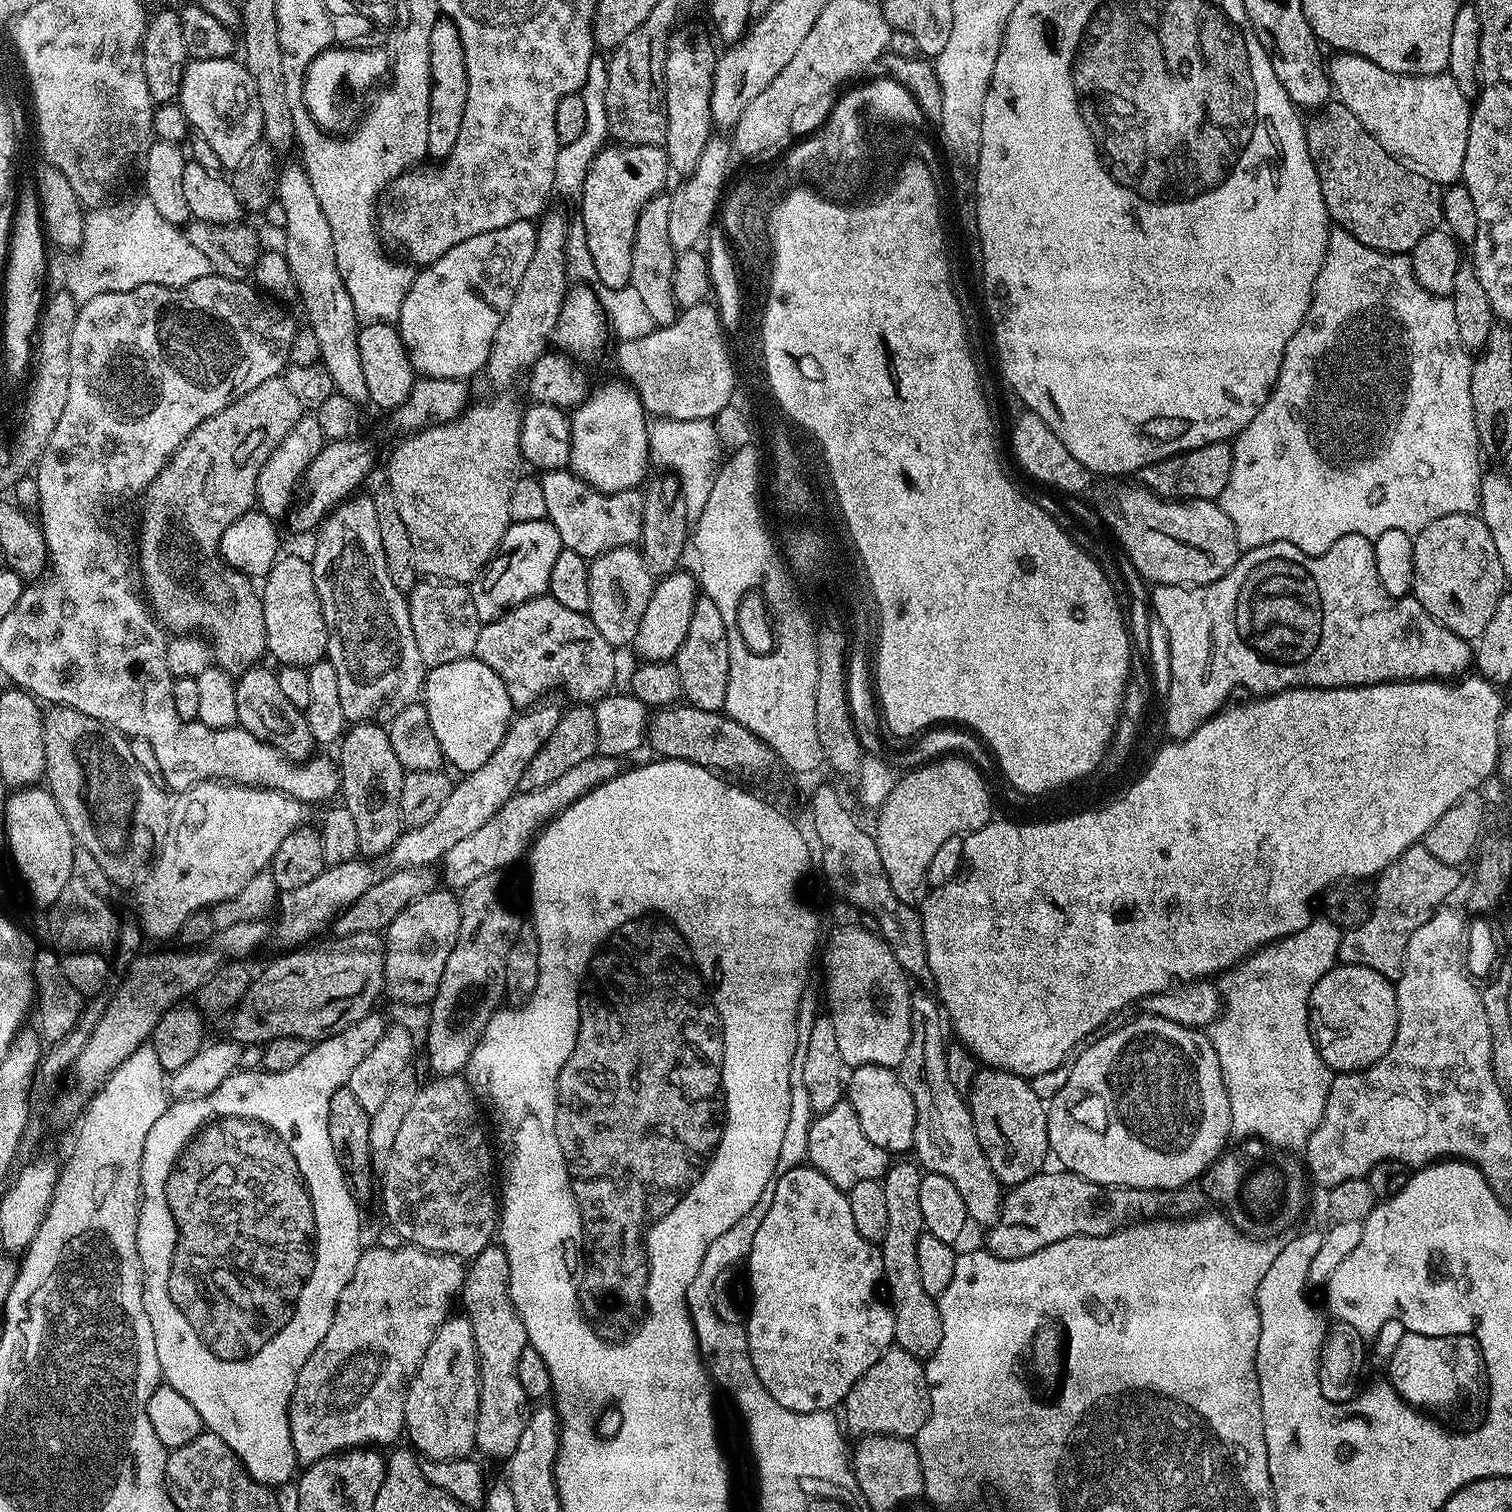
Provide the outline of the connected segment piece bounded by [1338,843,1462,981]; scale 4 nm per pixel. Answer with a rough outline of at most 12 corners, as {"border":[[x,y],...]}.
{"border":[[1423,843],[1375,881],[1339,963],[1395,981],[1406,946],[1462,882]]}

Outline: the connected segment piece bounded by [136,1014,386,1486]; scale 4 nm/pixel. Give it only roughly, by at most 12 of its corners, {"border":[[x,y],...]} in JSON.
{"border":[[366,1015],[169,1103],[136,1249],[160,1375],[250,1478],[362,1251],[332,1095]]}

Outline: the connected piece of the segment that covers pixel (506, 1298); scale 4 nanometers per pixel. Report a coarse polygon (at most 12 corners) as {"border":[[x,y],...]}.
{"border":[[499,1243],[471,1257],[463,1311],[480,1367],[476,1448],[504,1462],[530,1415],[530,1345]]}

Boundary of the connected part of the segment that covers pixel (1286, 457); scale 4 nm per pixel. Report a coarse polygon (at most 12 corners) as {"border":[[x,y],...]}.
{"border":[[1328,233],[1231,441],[1241,549],[1480,507],[1473,357],[1407,255]]}

